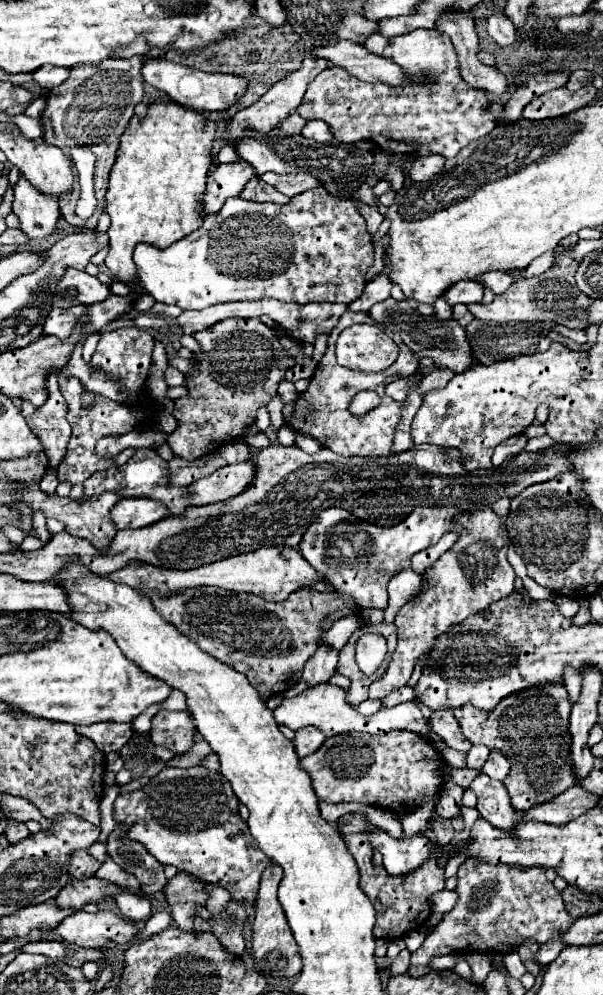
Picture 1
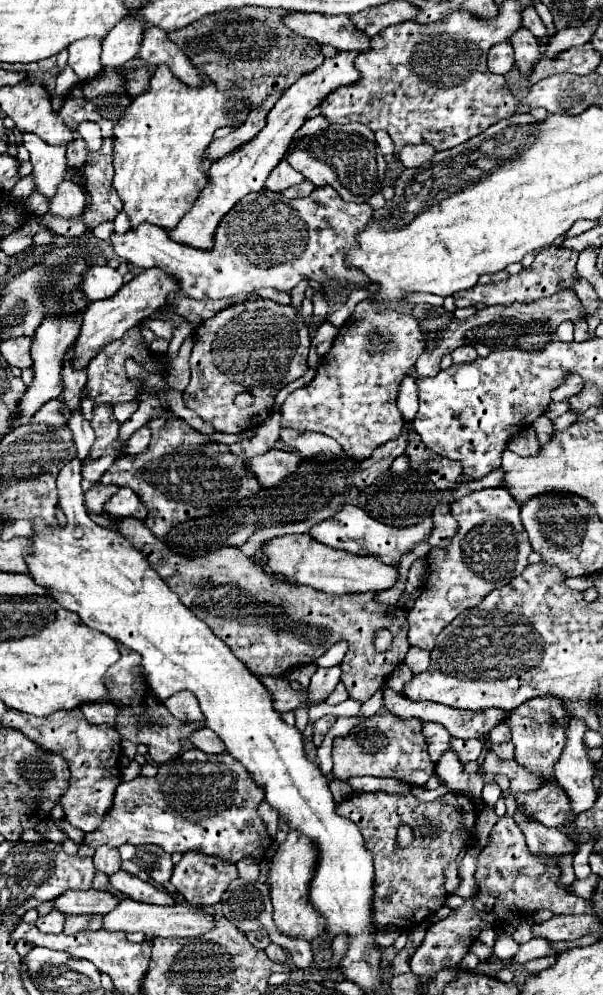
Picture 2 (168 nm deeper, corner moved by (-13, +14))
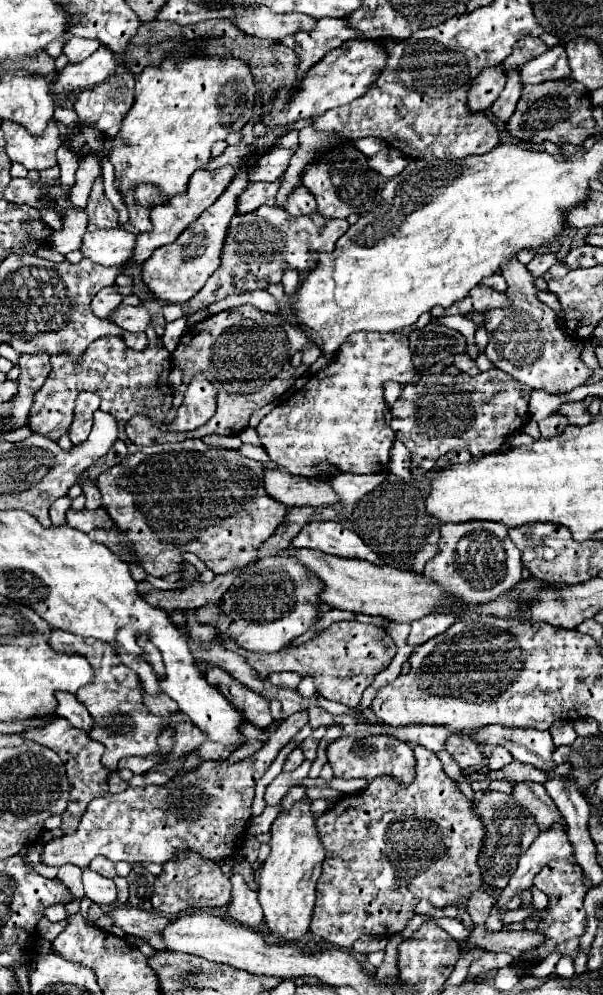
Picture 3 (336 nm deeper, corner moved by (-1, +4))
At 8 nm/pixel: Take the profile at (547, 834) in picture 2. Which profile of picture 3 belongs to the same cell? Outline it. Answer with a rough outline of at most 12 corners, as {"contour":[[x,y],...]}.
{"contour":[[551,860],[533,884],[547,894],[545,940],[521,962],[543,962],[551,952],[587,972],[579,940],[587,926],[583,872]]}

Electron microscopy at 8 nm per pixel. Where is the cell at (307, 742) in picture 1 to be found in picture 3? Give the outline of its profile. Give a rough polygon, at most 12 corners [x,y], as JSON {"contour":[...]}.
{"contour":[[317,728],[311,738],[301,742],[301,750],[311,762],[317,756],[317,746],[325,736],[325,728]]}

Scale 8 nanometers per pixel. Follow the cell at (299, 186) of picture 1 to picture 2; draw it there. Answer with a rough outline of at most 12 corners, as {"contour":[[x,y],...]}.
{"contour":[[281,160],[269,174],[265,188],[281,192],[301,184],[303,174]]}

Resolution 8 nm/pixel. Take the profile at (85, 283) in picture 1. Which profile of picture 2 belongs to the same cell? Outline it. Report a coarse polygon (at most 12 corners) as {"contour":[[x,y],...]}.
{"contour":[[91,266],[81,280],[87,300],[111,298],[123,276],[111,266]]}

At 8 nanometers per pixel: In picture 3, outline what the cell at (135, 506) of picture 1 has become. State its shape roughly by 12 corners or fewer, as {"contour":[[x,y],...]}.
{"contour":[[105,508],[69,510],[71,528],[91,532],[107,528],[111,518]]}

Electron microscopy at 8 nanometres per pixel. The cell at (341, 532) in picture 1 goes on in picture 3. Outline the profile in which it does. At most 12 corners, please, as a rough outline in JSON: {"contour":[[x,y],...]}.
{"contour":[[313,520],[293,548],[381,564],[355,532],[339,522]]}

